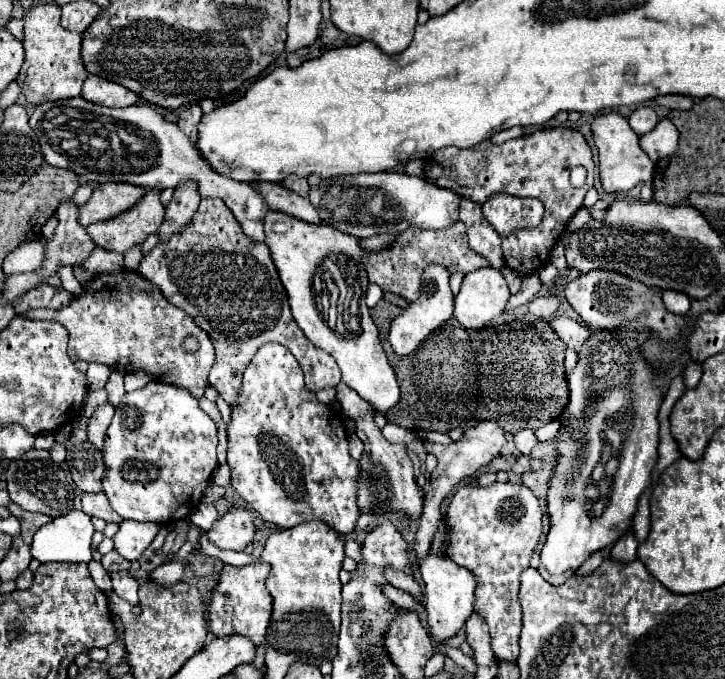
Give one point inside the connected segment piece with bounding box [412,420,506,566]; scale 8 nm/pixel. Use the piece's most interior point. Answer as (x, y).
(478, 446)

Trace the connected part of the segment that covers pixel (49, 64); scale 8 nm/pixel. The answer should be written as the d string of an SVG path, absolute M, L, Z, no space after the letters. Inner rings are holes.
M42 4L26 12L24 16L24 64L16 78L22 94L30 104L42 104L44 100L64 100L80 96L88 70L80 56L82 34L64 30L60 26L60 6Z

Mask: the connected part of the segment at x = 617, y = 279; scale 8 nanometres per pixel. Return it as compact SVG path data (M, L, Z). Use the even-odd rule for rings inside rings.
M592 270L588 274L578 276L570 284L564 286L564 298L568 304L580 314L580 318L596 330L602 328L634 328L634 330L652 330L662 340L672 340L678 336L680 328L686 326L684 316L672 314L664 308L660 290L648 288L636 280L628 280L626 276L620 276L616 272L604 272L604 270Z

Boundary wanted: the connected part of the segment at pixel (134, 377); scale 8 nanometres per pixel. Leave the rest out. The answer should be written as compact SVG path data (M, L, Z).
M130 372L126 374L124 382L126 382L126 392L132 392L132 390L138 390L138 388L144 388L148 382L152 382L154 376L152 374L146 374L146 372Z

